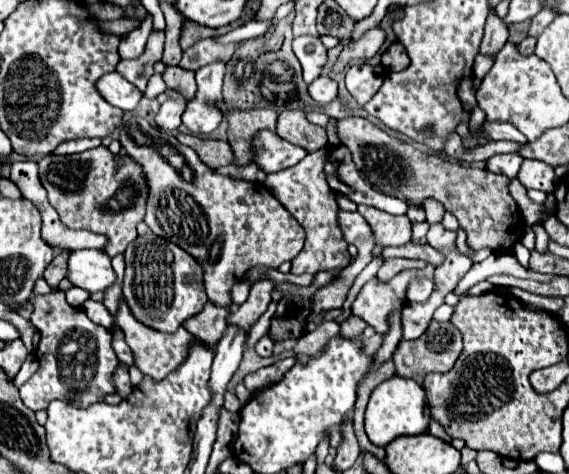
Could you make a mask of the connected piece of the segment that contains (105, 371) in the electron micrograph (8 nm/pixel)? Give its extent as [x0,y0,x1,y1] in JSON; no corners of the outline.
[19,291,119,411]

